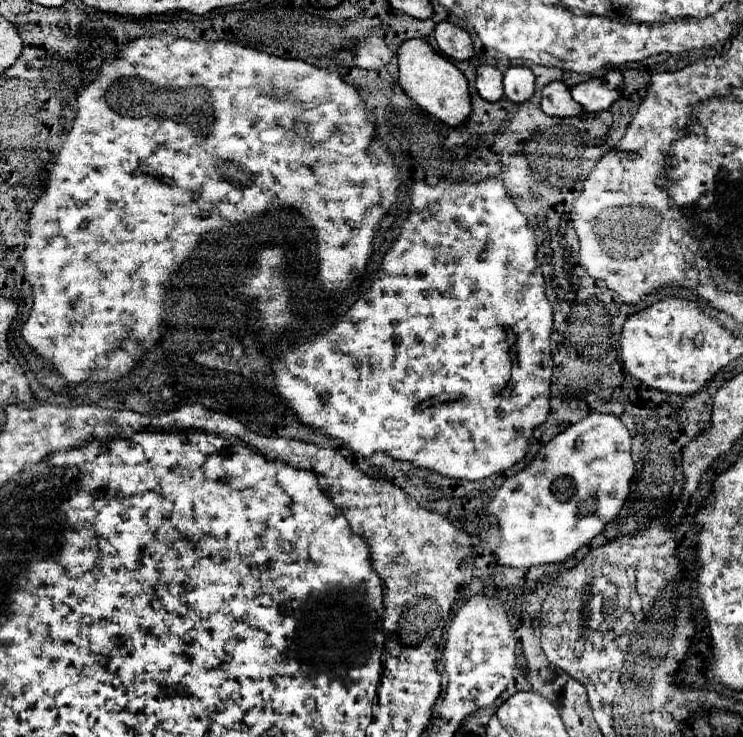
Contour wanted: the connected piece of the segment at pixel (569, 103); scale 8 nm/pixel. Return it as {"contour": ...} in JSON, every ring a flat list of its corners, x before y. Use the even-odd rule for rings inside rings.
{"contour":[[553,81,541,91,541,109,551,117,575,117,583,107,571,97,569,87,561,81]]}

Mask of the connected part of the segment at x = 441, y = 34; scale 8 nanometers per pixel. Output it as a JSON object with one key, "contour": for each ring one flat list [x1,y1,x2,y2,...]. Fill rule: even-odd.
{"contour":[[441,21,435,27,435,41,443,55,463,61,473,55,473,41,469,33,449,21]]}

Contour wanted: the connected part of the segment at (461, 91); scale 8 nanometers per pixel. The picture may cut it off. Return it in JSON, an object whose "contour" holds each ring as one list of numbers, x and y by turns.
{"contour":[[407,39,401,43,397,51,397,67,399,67,399,85,401,89,417,101,425,111,441,119,443,123,455,127,463,119,467,119,471,111,471,99,467,91,467,79,465,75,449,63,445,57,441,57,427,41,423,39]]}

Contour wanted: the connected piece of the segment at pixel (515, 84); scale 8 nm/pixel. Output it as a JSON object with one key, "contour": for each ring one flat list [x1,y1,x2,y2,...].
{"contour":[[509,67,503,77,503,87,507,99,511,99,513,103,523,103,535,91,535,75,533,71,529,71,529,67]]}

